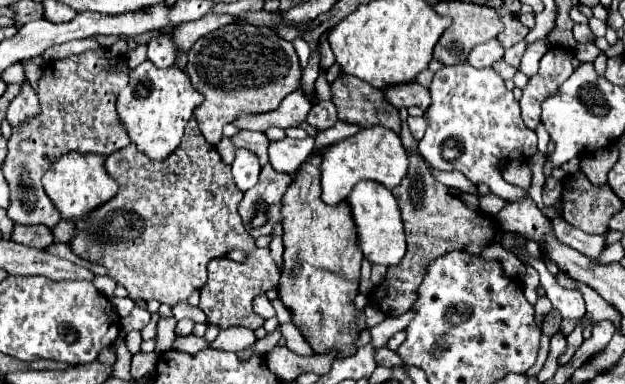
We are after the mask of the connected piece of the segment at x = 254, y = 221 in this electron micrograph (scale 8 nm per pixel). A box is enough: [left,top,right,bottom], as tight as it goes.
[239,164,291,238]

